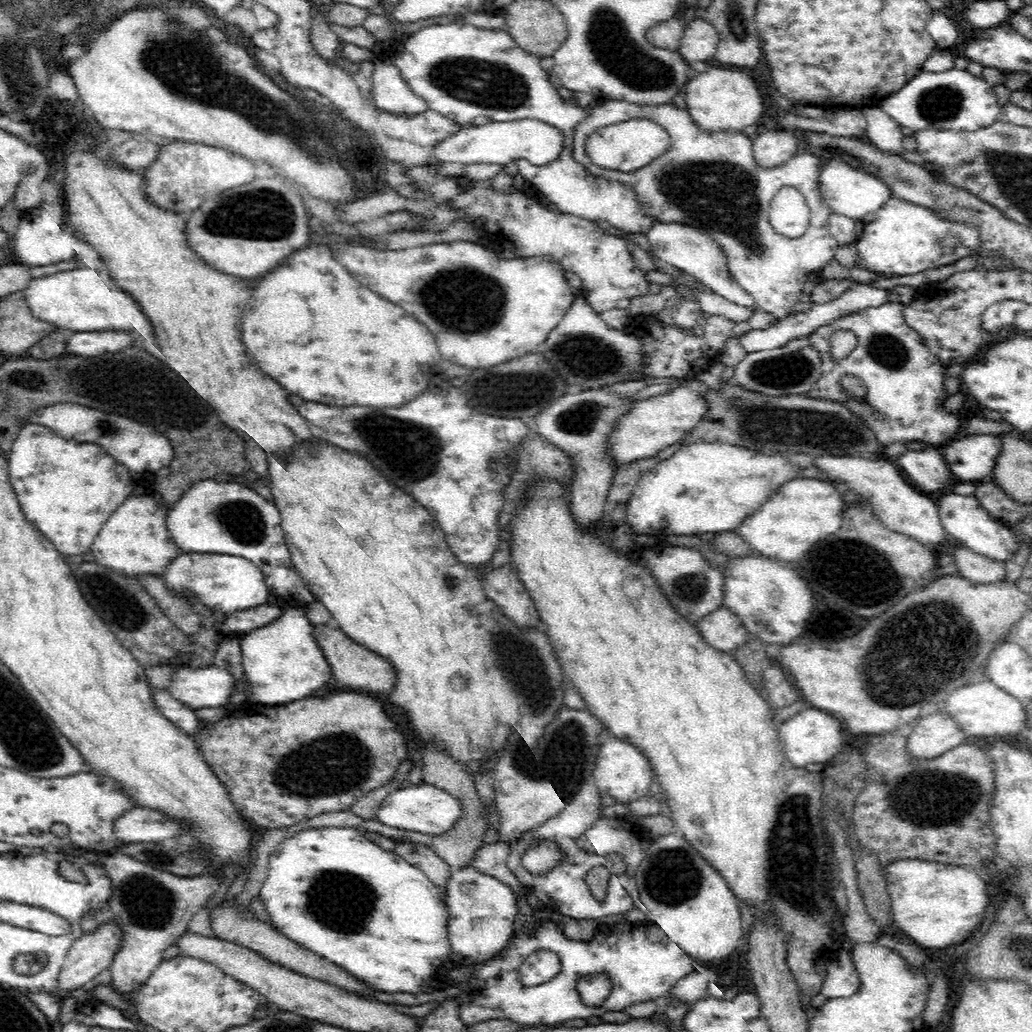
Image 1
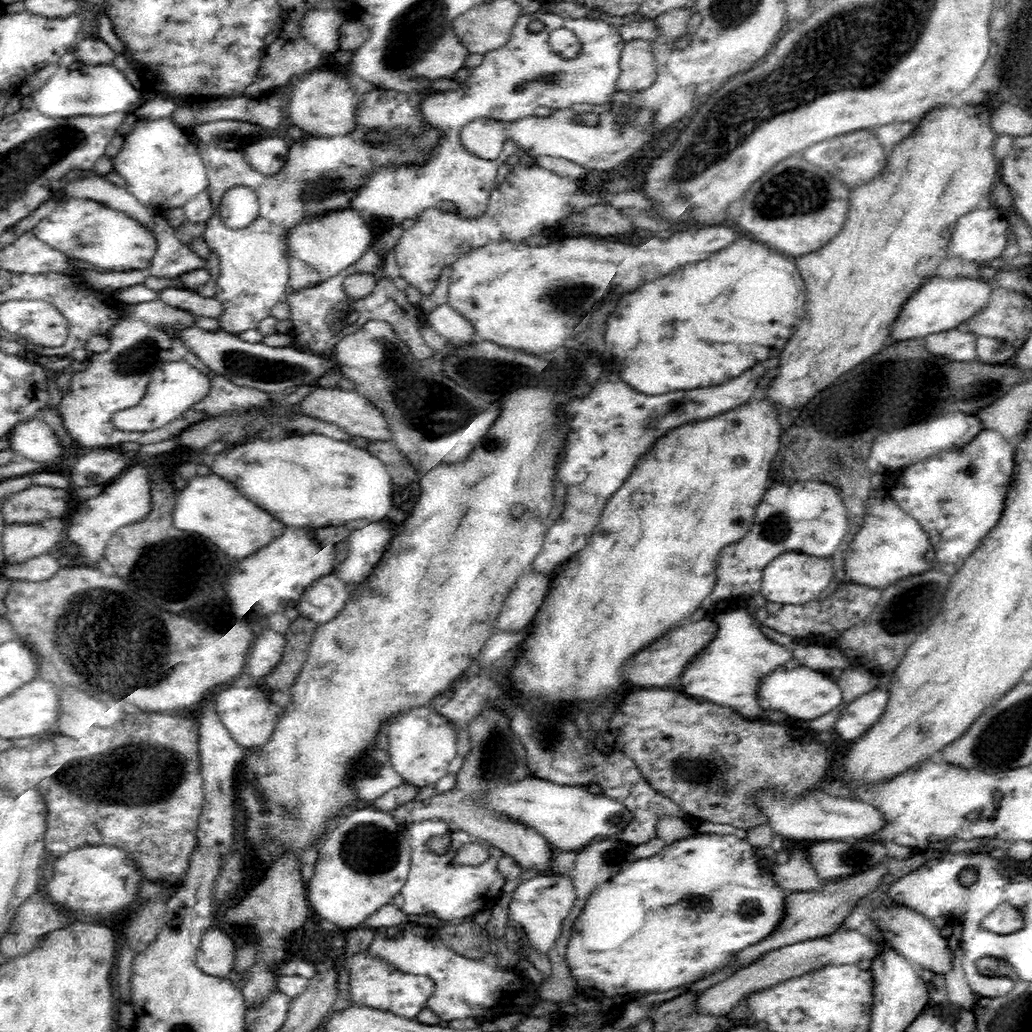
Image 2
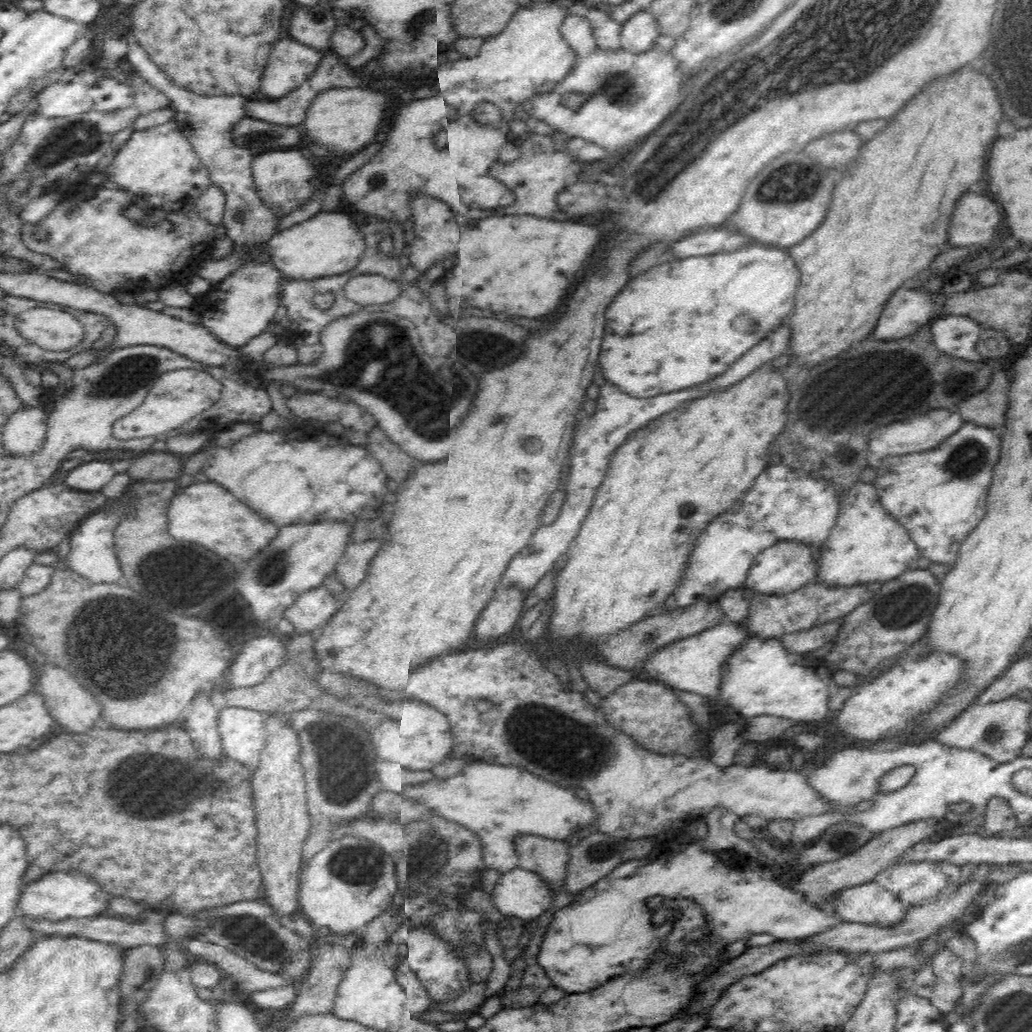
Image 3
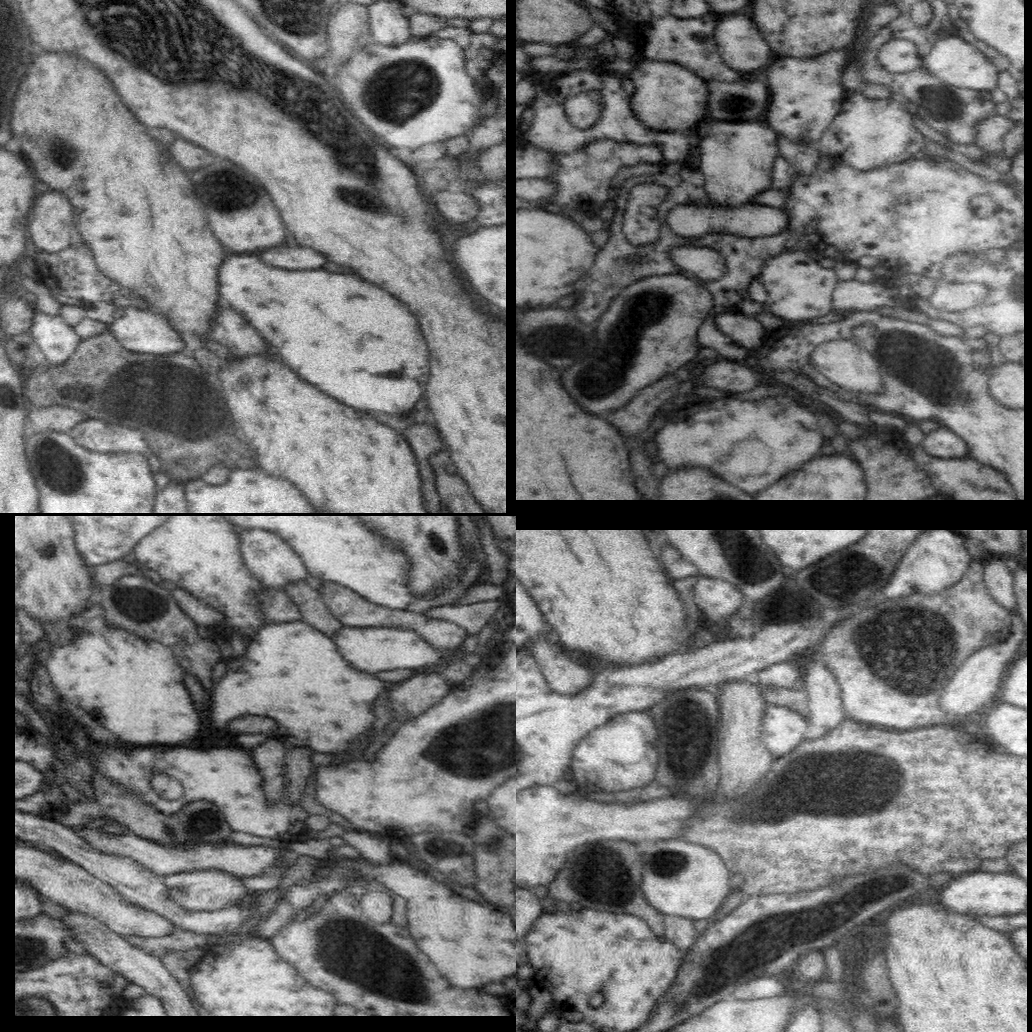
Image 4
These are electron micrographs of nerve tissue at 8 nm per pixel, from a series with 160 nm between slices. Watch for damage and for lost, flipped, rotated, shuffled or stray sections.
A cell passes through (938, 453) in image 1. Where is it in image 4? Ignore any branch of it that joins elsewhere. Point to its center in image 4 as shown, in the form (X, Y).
(944, 444)

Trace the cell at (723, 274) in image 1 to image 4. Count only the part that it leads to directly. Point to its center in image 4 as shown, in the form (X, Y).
(752, 221)

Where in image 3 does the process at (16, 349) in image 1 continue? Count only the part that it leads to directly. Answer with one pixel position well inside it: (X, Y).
(1011, 306)

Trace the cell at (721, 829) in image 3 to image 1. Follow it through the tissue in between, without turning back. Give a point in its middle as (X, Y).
(280, 660)

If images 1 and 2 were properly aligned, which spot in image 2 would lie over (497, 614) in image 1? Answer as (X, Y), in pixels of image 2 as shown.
(552, 596)

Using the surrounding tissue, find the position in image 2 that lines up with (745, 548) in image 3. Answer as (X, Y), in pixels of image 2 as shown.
(752, 554)

